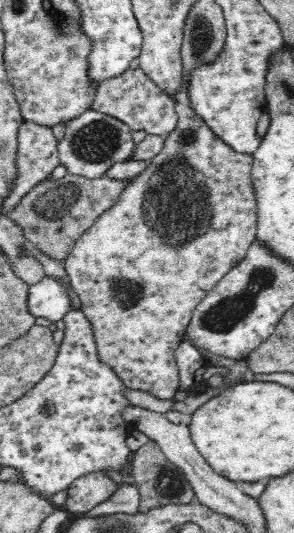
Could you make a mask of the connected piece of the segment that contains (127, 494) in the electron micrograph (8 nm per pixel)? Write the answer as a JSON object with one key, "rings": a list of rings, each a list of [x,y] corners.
{"rings":[[[118,483],[121,489],[108,501],[102,505],[92,508],[88,511],[87,517],[104,517],[104,515],[114,515],[123,513],[124,515],[136,515],[140,507],[140,493],[137,488],[128,487],[125,483]]]}

